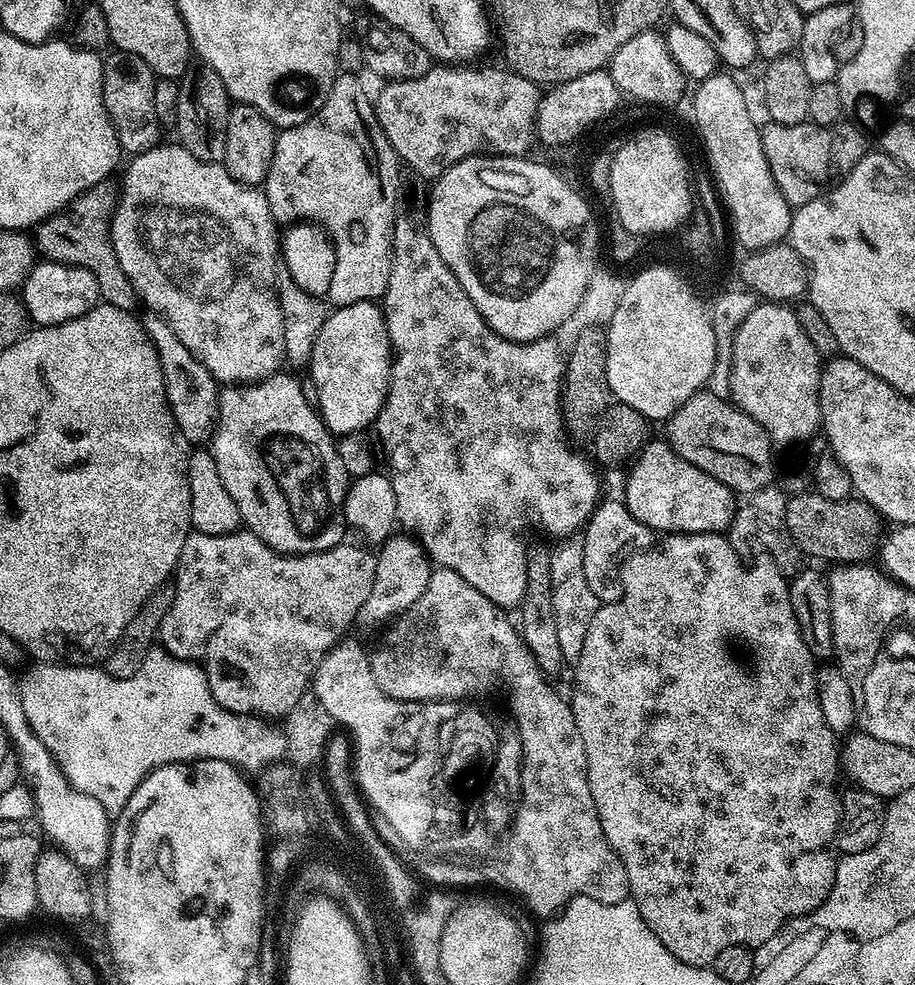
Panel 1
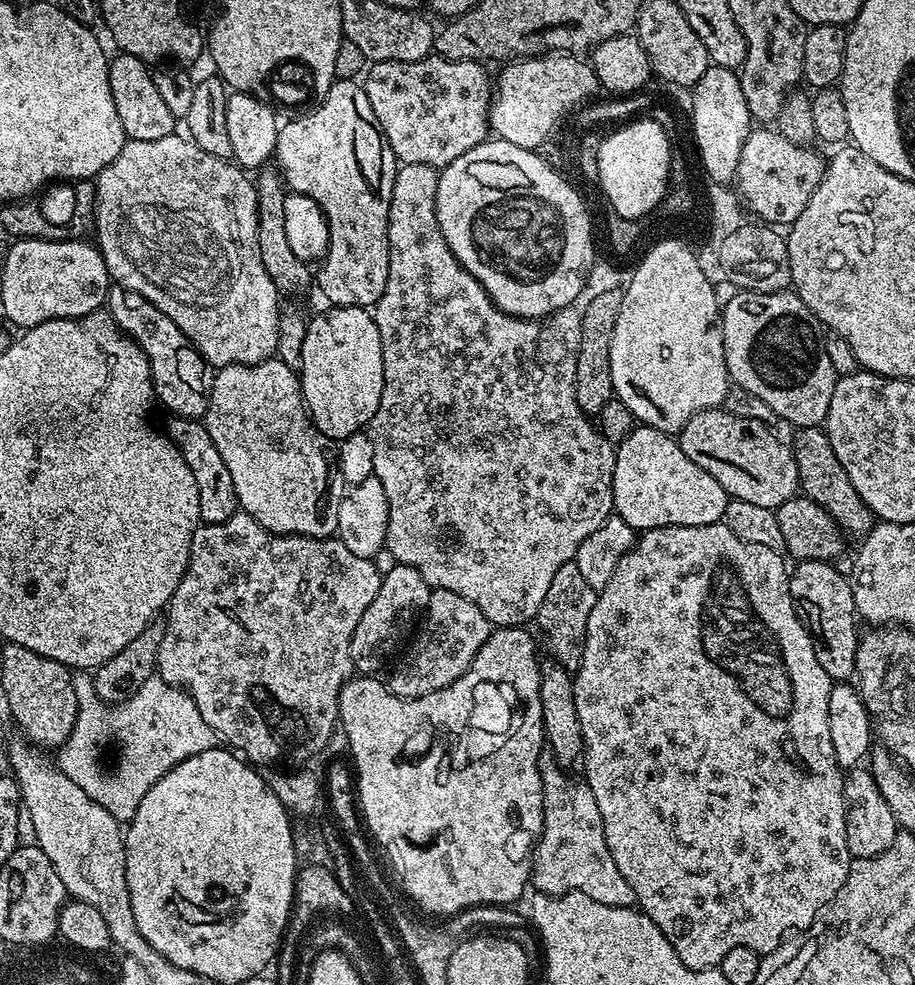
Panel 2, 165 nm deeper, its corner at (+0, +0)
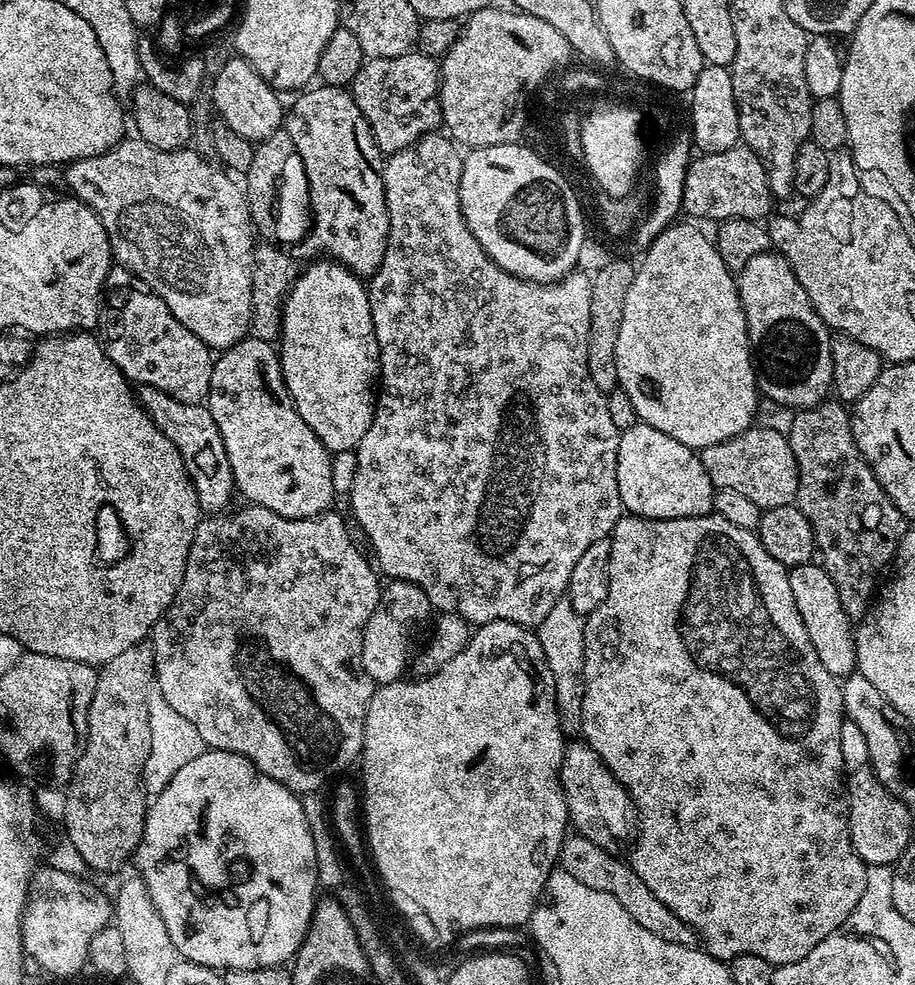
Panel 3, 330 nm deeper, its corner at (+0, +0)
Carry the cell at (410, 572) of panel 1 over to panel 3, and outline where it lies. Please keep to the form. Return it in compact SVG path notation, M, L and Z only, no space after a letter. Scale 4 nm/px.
M392 580L381 587L378 606L374 606L374 614L370 614L370 622L366 622L364 633L362 634L362 666L366 670L366 674L370 674L372 681L377 685L392 684L409 671L410 661L418 651L416 639L419 638L420 631L424 628L424 623L426 623L426 628L433 612L432 603L416 584L411 584L405 580Z

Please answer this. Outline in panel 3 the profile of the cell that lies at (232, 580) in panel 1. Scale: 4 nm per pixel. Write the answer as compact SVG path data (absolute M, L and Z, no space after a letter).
M257 504L243 507L237 512L205 515L198 530L194 530L194 542L186 558L186 574L182 578L182 586L178 586L174 602L150 633L156 659L154 684L162 698L166 698L166 702L170 702L170 706L174 706L174 710L178 710L178 714L182 714L182 718L186 718L186 722L190 722L190 726L202 734L209 749L245 756L257 770L274 778L291 792L314 792L323 789L323 784L335 774L336 768L332 764L359 761L364 751L364 723L374 691L374 681L362 666L362 634L366 622L370 622L370 614L374 614L374 606L378 606L382 580L369 557L364 557L356 549L343 518L336 510L310 518L282 518L274 514L274 510L266 510Z

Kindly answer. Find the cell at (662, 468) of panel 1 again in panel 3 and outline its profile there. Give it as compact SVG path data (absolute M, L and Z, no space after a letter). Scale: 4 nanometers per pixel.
M638 422L621 431L616 477L625 513L669 520L706 516L713 511L714 489L699 455L678 438L670 438L670 434L662 434L649 424Z

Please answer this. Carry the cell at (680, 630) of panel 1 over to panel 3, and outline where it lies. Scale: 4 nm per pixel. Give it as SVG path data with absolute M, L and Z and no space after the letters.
M631 514L621 515L620 521L614 526L610 537L610 566L608 567L606 598L602 602L602 606L598 606L598 610L594 610L584 622L584 674L582 683L584 685L584 697L582 698L580 732L587 744L596 751L598 758L602 758L604 765L612 771L617 782L628 791L635 815L638 817L638 828L640 824L640 833L635 833L634 839L636 838L636 841L632 844L631 870L634 874L638 874L638 878L642 878L642 882L646 882L646 886L650 886L650 894L654 894L654 898L658 898L658 902L662 902L662 906L674 910L674 914L678 914L678 918L682 918L682 922L686 922L694 929L697 937L702 941L704 951L711 954L716 960L725 962L734 959L738 954L758 954L758 958L766 958L766 962L770 962L773 966L793 964L806 958L806 954L810 954L810 950L814 950L814 946L818 946L818 942L822 942L822 938L826 938L831 932L844 925L846 918L850 918L854 906L858 906L858 898L862 898L868 868L864 860L858 858L848 833L846 792L842 787L842 773L845 771L845 767L842 762L842 742L840 741L842 722L846 718L844 703L842 702L842 684L837 677L830 674L830 670L826 670L826 666L822 666L822 662L818 662L818 654L814 654L814 646L810 646L810 634L806 634L806 626L802 626L802 614L798 614L798 606L794 606L794 593L790 591L788 569L782 562L778 562L774 558L770 558L770 554L766 554L760 537L755 531L734 526L732 523L726 522L726 518L715 514L670 518L669 520L651 520L645 516Z

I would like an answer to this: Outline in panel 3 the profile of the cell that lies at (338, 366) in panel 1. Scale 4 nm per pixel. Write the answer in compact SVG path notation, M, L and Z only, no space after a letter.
M320 258L309 264L312 265L299 273L284 303L283 324L278 339L280 369L298 414L302 414L306 426L318 434L329 453L355 450L366 430L370 430L377 398L372 387L377 387L380 375L380 351L370 314L368 290L361 277L355 276L339 262Z

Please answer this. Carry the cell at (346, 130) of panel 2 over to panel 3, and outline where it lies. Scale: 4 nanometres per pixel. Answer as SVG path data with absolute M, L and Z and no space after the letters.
M312 86L295 97L292 108L287 109L283 128L290 134L309 178L312 203L312 227L298 245L298 251L308 258L323 254L361 278L370 278L378 270L388 245L388 207L382 175L382 153L374 142L370 126L358 110L351 91L327 86Z

